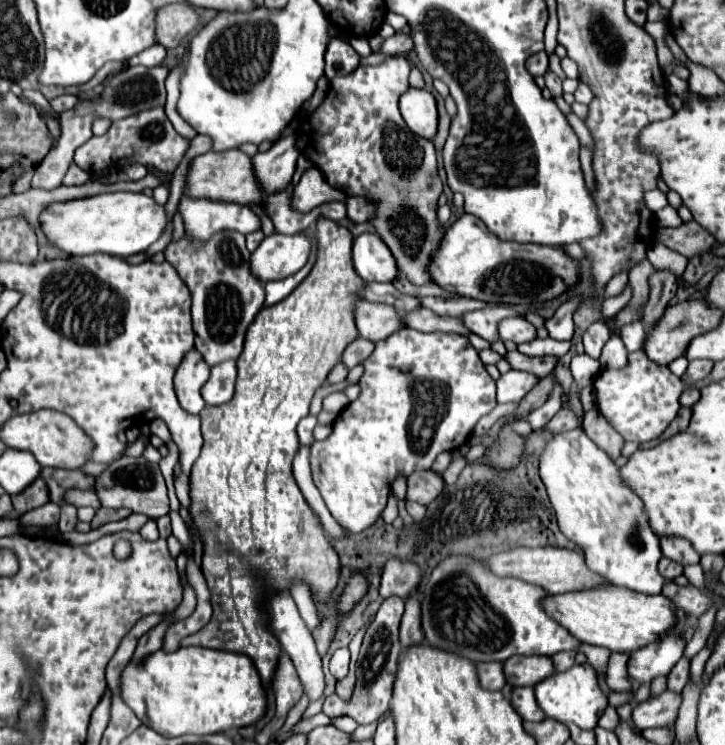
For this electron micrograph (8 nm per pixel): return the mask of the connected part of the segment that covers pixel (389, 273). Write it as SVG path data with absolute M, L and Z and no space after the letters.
M362 233L354 239L354 269L364 281L392 281L398 273L394 255L376 233Z

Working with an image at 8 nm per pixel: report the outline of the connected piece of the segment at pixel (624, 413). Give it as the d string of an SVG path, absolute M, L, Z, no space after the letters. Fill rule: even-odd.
M644 349L628 353L628 363L622 369L604 369L600 375L594 379L594 393L596 393L596 403L598 411L606 417L606 421L624 437L624 441L652 441L664 433L664 429L670 425L670 421L675 418L675 414L680 409L678 397L682 391L686 391L692 385L686 385L680 377L676 377L666 365L656 365L650 361L644 353Z

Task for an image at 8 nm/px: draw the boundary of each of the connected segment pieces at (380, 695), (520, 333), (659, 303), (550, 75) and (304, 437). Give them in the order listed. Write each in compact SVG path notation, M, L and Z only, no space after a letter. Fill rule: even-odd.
M388 597L380 605L374 621L368 625L360 655L356 661L356 689L350 701L342 701L338 695L330 695L324 699L322 713L328 717L342 717L348 715L356 719L360 725L376 721L390 703L392 697L392 685L396 677L396 665L398 665L398 655L400 655L400 641L398 641L398 627L400 619L404 613L404 601L400 597Z
M510 317L510 319L500 321L500 339L526 343L526 341L536 339L536 327L528 323L524 317Z
M654 271L648 277L648 285L650 299L646 303L646 309L642 309L642 325L646 327L646 331L650 331L650 325L656 325L662 319L662 313L666 311L670 299L678 289L676 277L670 271Z
M546 71L544 73L544 79L546 79L546 87L552 91L552 95L556 97L556 95L562 95L562 79L554 73L554 71Z
M306 415L298 423L298 437L300 437L302 445L312 445L314 443L314 435L312 435L314 427L316 427L316 417L314 415Z

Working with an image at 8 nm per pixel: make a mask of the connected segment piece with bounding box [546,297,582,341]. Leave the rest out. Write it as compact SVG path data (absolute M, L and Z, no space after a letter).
M574 297L574 299L568 299L564 305L560 305L556 309L556 315L552 319L546 321L546 329L550 333L552 339L572 339L572 333L574 333L574 325L572 325L572 315L576 311L576 307L580 305L582 297Z

